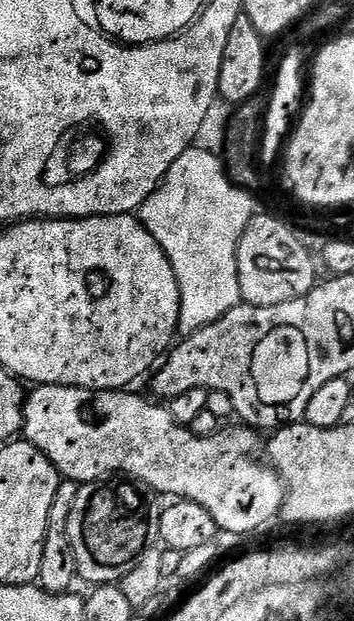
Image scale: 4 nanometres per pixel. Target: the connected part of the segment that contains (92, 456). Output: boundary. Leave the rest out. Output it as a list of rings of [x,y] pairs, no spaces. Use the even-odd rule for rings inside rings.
[[[40,384],[31,387],[25,397],[22,432],[25,440],[36,446],[36,450],[40,450],[56,466],[59,477],[74,480],[81,486],[121,474],[139,485],[147,484],[154,492],[170,496],[166,498],[191,500],[204,506],[223,533],[235,532],[242,536],[245,532],[254,532],[281,513],[284,495],[282,480],[273,468],[254,461],[255,429],[249,426],[223,427],[208,438],[200,438],[189,427],[176,423],[169,407],[150,400],[137,396],[134,390],[96,394],[92,388]]]

